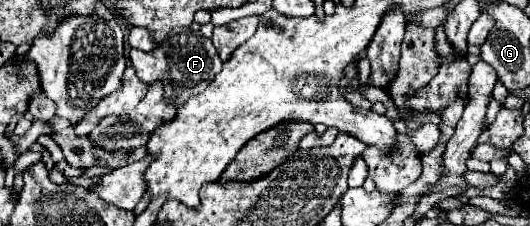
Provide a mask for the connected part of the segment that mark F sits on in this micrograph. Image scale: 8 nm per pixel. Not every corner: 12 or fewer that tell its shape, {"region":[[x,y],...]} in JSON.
{"region":[[172,30],[152,52],[130,50],[140,80],[182,106],[222,70],[200,30]]}

